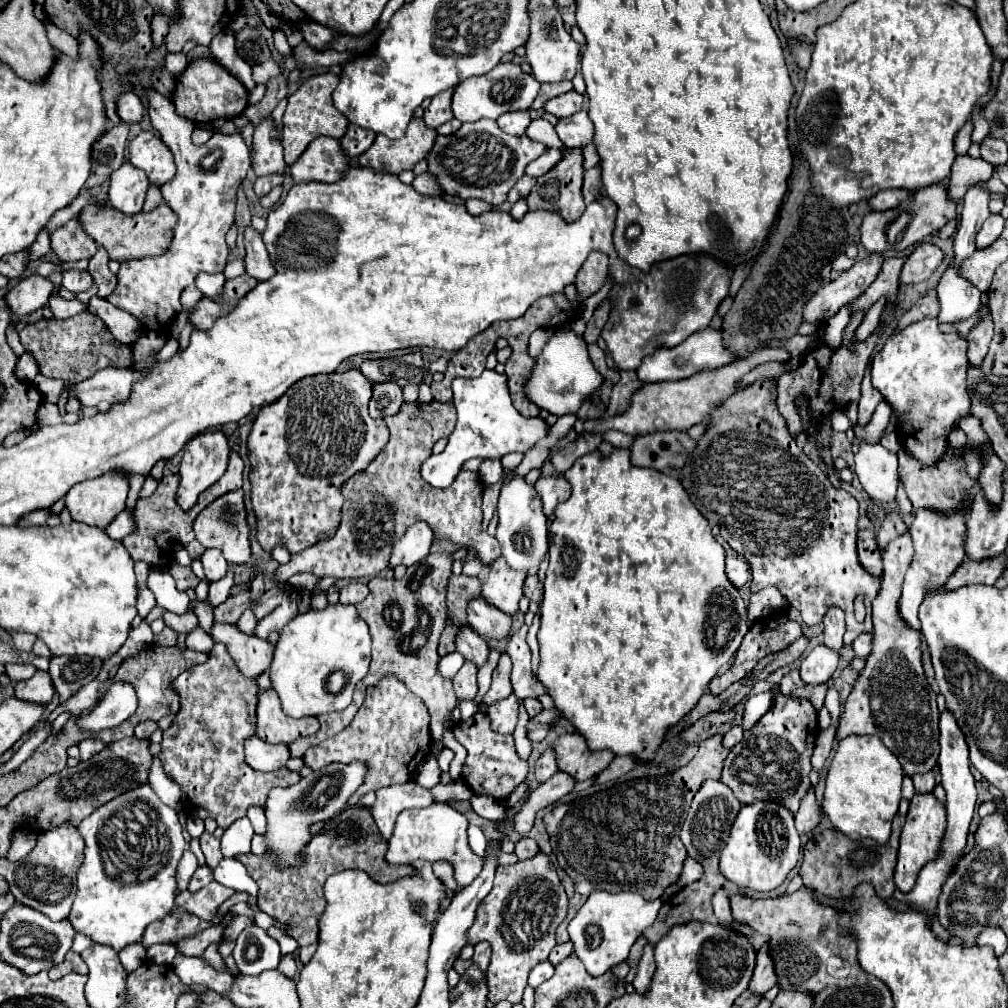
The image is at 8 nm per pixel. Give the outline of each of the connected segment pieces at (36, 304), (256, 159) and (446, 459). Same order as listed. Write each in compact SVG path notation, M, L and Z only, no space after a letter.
M32 274L22 278L4 298L14 314L30 314L48 304L50 294L54 292L54 284L40 274Z
M266 118L262 124L256 126L252 168L256 176L266 176L272 172L286 172L286 162L282 158L282 146L280 146L272 118Z
M484 370L480 378L466 380L456 378L452 382L454 404L458 410L458 422L454 432L448 438L448 446L438 456L430 456L422 464L422 478L436 488L448 488L460 466L470 458L502 458L508 452L528 452L536 446L538 440L546 438L550 432L550 424L544 418L524 418L514 410L512 398L508 394L508 378L506 374L498 374L496 370Z

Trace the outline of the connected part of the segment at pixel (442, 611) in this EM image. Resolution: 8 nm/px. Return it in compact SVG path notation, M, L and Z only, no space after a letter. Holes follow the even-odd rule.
M432 552L428 554L422 562L410 566L406 570L406 576L396 580L396 578L370 578L368 588L370 594L356 606L358 614L368 622L370 626L370 634L372 634L372 662L370 662L370 672L368 676L356 686L354 692L354 700L352 704L342 710L342 712L328 712L318 716L320 720L320 730L312 736L304 736L298 738L296 742L290 744L290 754L292 756L304 756L304 752L310 746L316 746L320 742L324 742L326 738L338 734L340 730L344 730L354 714L358 712L358 708L364 702L364 694L368 686L378 686L382 678L386 676L396 676L400 678L400 682L404 682L404 686L408 686L408 690L412 690L416 696L420 696L420 700L426 704L426 708L430 710L430 732L434 740L442 740L442 726L444 726L444 718L446 714L458 706L452 682L442 678L436 670L436 662L438 662L438 640L440 634L444 632L446 620L448 620L448 608L446 608L446 586L448 586L448 578L452 574L452 554L450 552ZM420 630L428 630L424 644L416 644L416 632Z

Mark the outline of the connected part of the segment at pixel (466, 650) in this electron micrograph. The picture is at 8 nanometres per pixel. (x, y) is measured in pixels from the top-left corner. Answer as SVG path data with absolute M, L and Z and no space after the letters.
M464 628L458 638L456 638L456 650L470 662L474 662L478 668L484 666L484 662L488 660L490 654L490 646L486 644L484 638L480 638L480 634L476 634L472 628Z

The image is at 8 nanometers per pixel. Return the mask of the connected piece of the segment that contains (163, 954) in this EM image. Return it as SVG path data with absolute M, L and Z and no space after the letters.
M156 944L148 948L148 960L154 960L158 964L172 964L172 958L176 956L176 946L170 944Z

